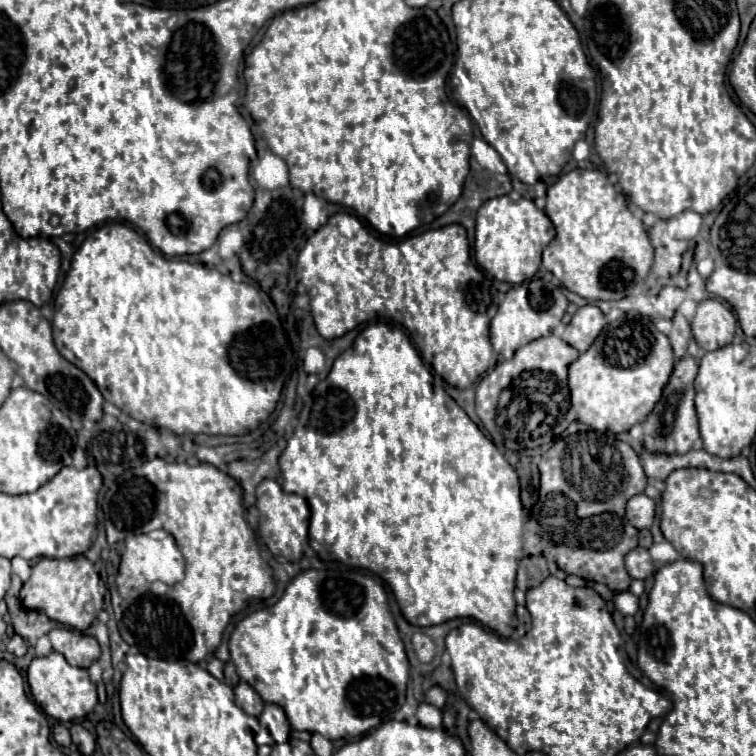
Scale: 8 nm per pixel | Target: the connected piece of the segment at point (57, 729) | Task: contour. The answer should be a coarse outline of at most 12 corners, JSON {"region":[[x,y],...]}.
{"region":[[56,724],[52,736],[60,746],[70,746],[70,732]]}

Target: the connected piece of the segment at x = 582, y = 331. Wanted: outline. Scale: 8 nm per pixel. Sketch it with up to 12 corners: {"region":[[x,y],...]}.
{"region":[[594,304],[578,308],[562,340],[586,352],[606,324]]}

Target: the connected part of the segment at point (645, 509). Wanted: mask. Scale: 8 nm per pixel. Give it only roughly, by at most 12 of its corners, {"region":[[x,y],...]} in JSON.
{"region":[[646,494],[626,504],[626,518],[638,530],[650,528],[656,504]]}

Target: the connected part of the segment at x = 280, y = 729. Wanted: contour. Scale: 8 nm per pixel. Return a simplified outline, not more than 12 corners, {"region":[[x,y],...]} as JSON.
{"region":[[266,704],[258,720],[278,744],[288,740],[290,724],[280,706]]}

